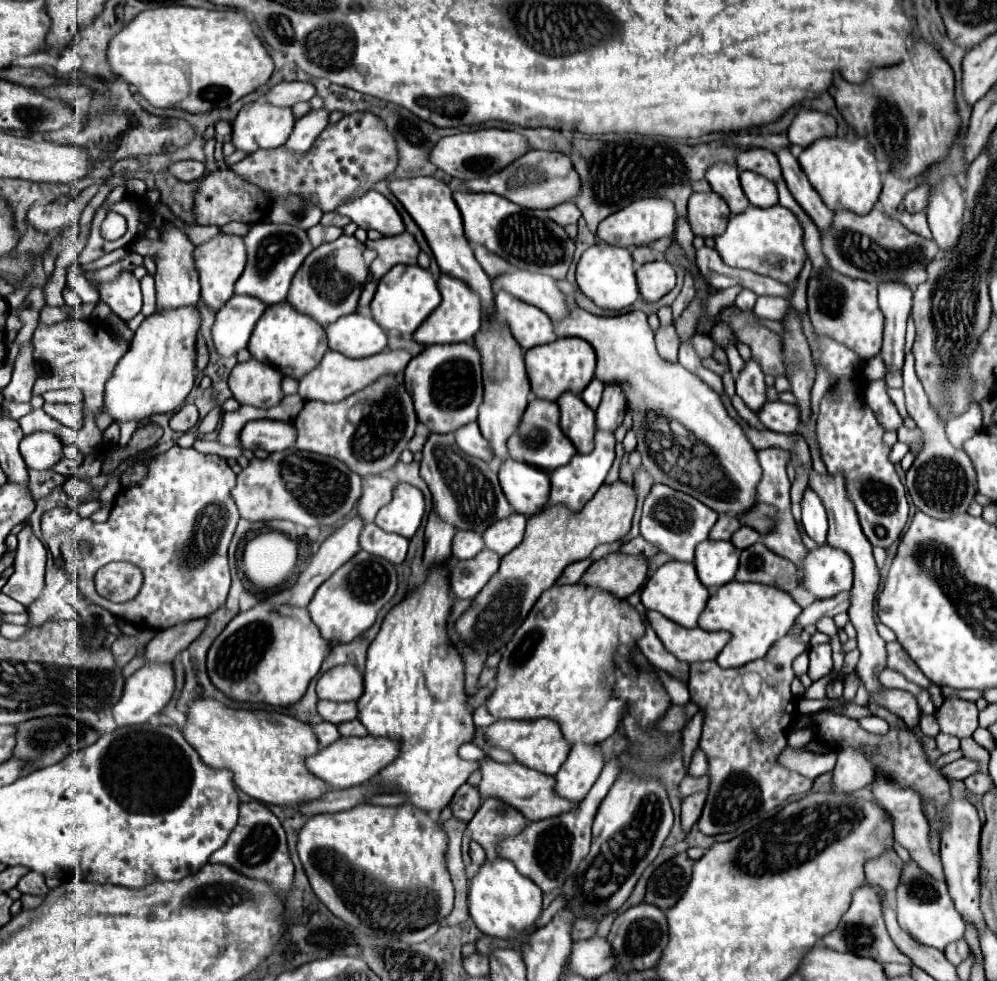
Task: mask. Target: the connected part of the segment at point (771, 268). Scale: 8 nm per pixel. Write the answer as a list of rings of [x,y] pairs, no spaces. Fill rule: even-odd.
[[[779,204],[771,208],[749,206],[743,214],[733,214],[729,218],[727,232],[717,236],[715,244],[717,252],[731,268],[747,268],[783,284],[791,284],[807,260],[807,252],[803,248],[803,226],[791,210]]]

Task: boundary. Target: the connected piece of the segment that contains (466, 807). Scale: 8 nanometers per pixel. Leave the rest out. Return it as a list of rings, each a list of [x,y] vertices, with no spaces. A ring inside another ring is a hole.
[[[463,784],[453,800],[451,800],[451,808],[453,808],[453,814],[463,820],[463,822],[469,822],[473,818],[473,814],[479,810],[481,806],[481,796],[479,796],[479,788],[477,786],[471,786],[471,784]]]

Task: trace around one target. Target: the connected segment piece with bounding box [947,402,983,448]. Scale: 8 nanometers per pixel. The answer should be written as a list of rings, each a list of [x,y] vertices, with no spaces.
[[[975,402],[963,416],[947,424],[947,438],[951,440],[951,444],[955,444],[955,448],[963,448],[965,440],[973,438],[977,432],[981,432],[981,428],[981,408]]]

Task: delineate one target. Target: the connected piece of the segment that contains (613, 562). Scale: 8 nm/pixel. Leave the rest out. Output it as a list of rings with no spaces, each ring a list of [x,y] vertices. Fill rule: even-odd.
[[[613,552],[595,560],[581,582],[607,590],[617,598],[627,598],[645,582],[647,570],[649,560],[643,560],[643,556],[623,556],[621,552]]]

